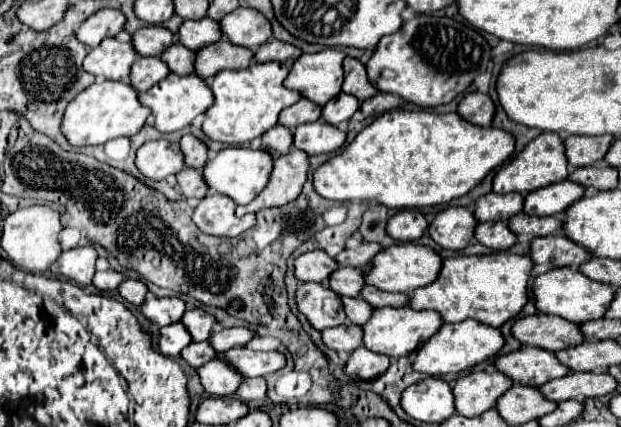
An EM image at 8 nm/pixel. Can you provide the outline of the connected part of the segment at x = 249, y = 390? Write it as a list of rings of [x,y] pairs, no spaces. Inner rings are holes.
[[[249,378],[249,380],[243,380],[243,384],[237,388],[235,396],[243,402],[251,402],[251,400],[263,400],[265,392],[267,392],[265,378]]]

